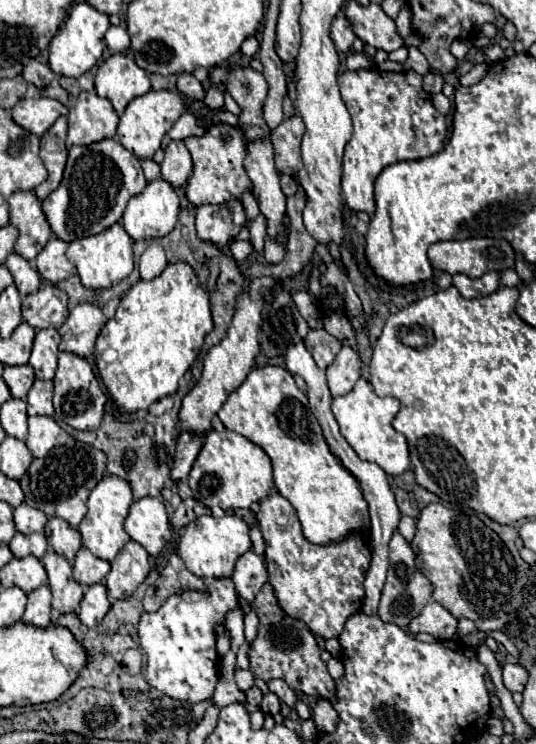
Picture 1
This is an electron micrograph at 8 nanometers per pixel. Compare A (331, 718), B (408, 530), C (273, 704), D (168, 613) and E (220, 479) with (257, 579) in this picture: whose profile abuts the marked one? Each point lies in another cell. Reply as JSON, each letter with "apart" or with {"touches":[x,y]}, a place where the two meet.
{"A":"apart","B":"apart","C":"apart","D":{"touches":[235,588]},"E":"apart"}

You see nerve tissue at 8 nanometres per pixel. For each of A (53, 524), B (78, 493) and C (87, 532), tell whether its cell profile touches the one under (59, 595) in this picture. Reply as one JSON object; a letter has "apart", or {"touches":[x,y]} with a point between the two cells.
{"A":{"touches":[61,555]},"B":"apart","C":"apart"}

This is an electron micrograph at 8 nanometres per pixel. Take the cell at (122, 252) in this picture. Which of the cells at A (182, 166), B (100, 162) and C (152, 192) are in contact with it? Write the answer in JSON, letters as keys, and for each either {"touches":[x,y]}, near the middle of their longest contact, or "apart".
{"A":"apart","B":{"touches":[96,233]},"C":{"touches":[126,232]}}

